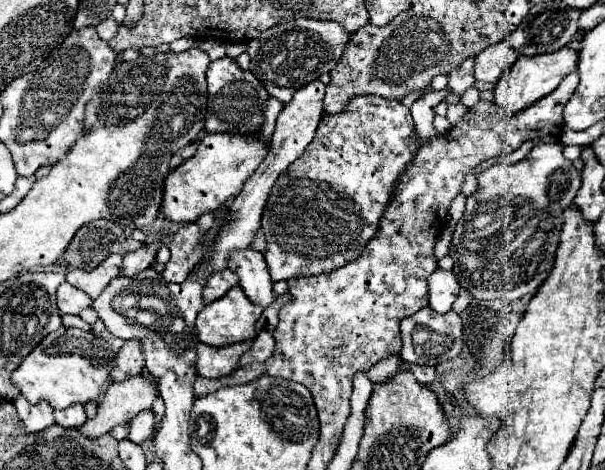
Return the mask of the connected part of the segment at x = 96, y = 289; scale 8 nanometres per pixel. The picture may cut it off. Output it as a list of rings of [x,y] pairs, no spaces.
[[[110,254],[102,264],[98,264],[92,270],[82,270],[82,268],[72,268],[66,274],[66,282],[70,282],[72,286],[80,288],[82,292],[86,292],[90,298],[98,298],[102,294],[102,290],[110,284],[110,280],[114,276],[118,276],[118,270],[122,266],[122,256],[118,254]]]

